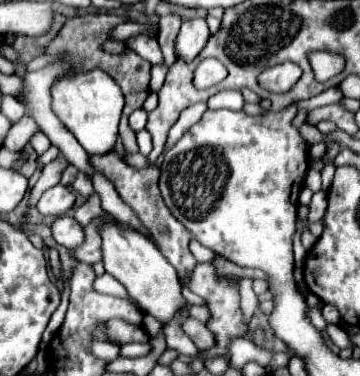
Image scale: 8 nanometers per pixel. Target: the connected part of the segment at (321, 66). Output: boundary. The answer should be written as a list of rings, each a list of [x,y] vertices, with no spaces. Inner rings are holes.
[[[313,53],[311,65],[313,65],[315,77],[319,81],[327,81],[343,69],[343,57],[341,55],[329,55],[329,53]]]

